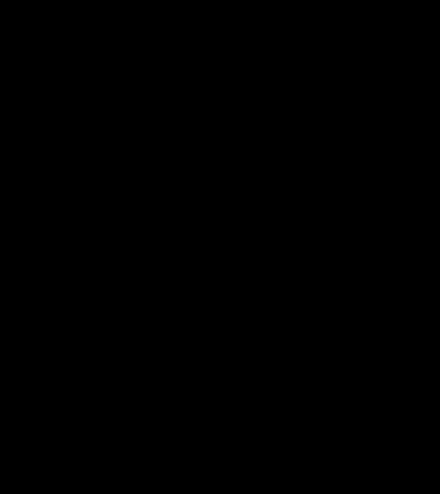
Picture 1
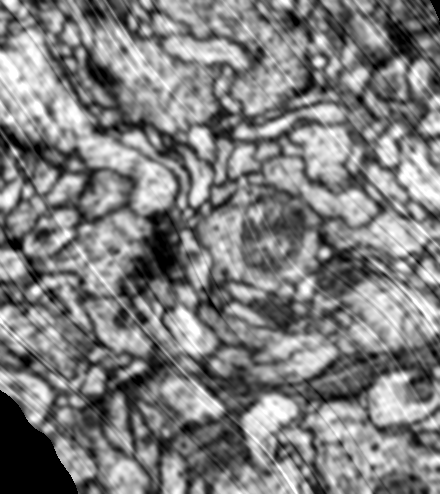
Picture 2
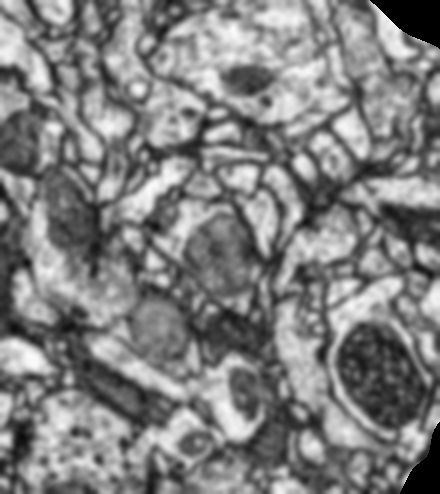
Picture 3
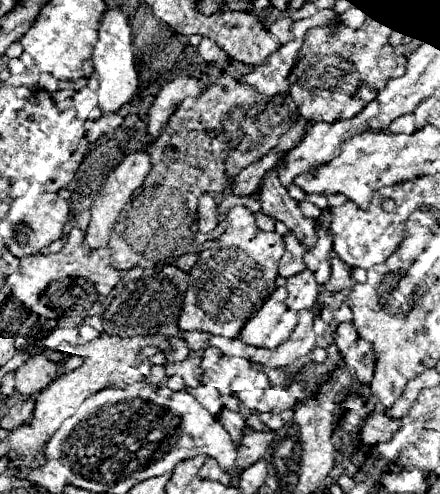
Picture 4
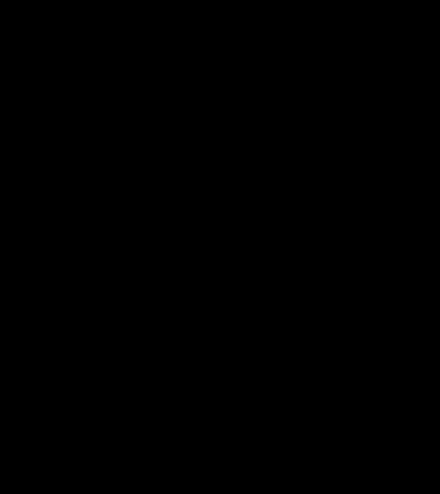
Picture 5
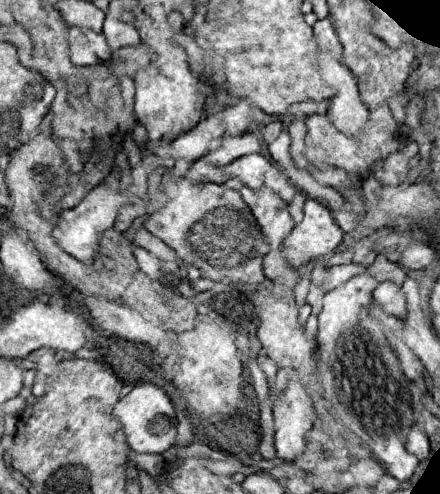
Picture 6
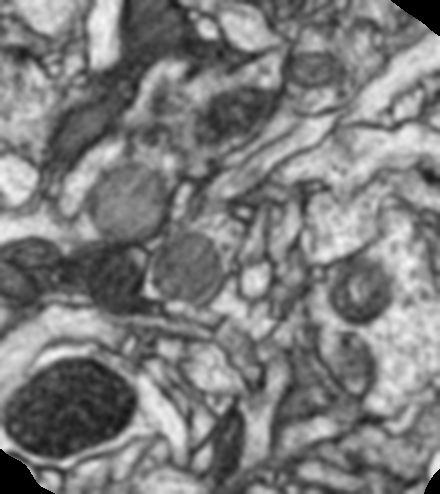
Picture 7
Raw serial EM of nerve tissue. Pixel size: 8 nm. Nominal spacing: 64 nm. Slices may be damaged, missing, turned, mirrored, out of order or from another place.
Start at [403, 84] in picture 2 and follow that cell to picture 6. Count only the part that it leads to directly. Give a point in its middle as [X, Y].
[390, 242]

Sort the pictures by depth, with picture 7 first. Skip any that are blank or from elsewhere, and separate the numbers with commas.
7, 4, 3, 6, 2

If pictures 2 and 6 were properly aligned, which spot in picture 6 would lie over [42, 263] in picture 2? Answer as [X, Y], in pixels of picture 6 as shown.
[63, 55]

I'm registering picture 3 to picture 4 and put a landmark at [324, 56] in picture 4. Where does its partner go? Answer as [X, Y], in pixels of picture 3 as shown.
[4, 144]

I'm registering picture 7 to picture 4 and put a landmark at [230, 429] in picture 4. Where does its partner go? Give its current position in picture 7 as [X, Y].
[180, 409]

